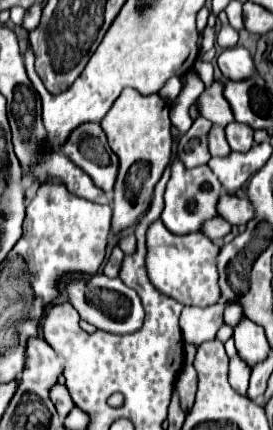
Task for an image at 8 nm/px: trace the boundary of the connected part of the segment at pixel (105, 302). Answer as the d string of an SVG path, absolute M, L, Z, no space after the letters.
M97 272L93 276L75 276L65 278L61 282L63 292L67 294L67 302L79 312L83 320L93 324L99 330L111 332L111 334L131 334L143 326L143 306L135 290L125 286L119 278L107 278L105 274Z

